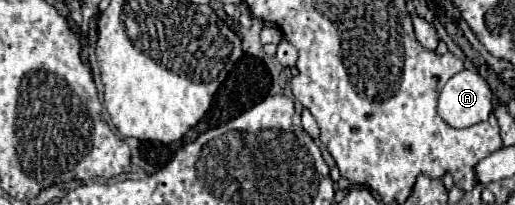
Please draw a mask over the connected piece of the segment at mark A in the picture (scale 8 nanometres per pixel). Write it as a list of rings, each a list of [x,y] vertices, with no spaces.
[[[461,71],[441,89],[437,109],[451,127],[471,127],[493,111],[493,93],[477,71]]]

